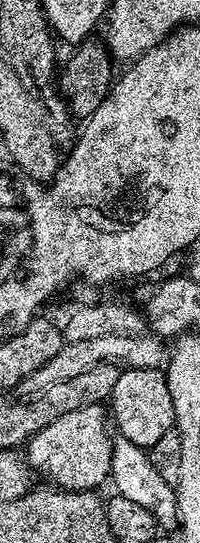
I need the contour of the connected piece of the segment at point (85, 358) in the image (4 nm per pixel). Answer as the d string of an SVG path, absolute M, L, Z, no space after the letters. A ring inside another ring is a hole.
M110 335L87 341L75 340L73 344L67 344L62 352L57 353L43 369L39 369L33 376L26 379L24 389L30 392L27 394L37 394L34 393L37 389L52 390L56 387L56 383L68 383L68 379L76 379L78 375L88 375L88 371L101 365L117 365L129 369L162 369L170 361L170 353L166 350L167 342L157 335L140 337Z

